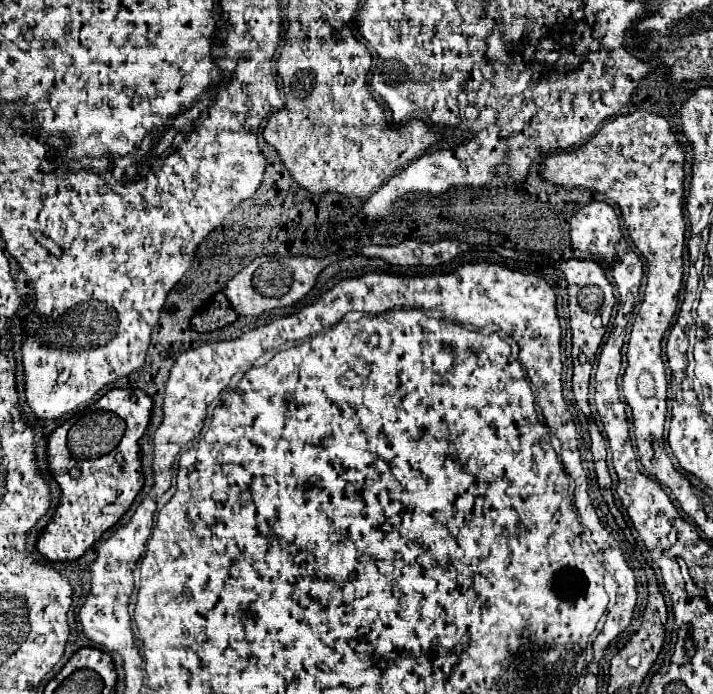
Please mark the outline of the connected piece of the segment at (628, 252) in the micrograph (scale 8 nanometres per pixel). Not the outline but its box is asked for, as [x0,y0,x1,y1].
[571,201,643,303]

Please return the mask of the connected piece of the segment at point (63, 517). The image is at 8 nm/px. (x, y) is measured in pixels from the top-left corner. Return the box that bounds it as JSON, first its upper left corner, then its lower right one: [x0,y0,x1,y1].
[37,389,151,563]

